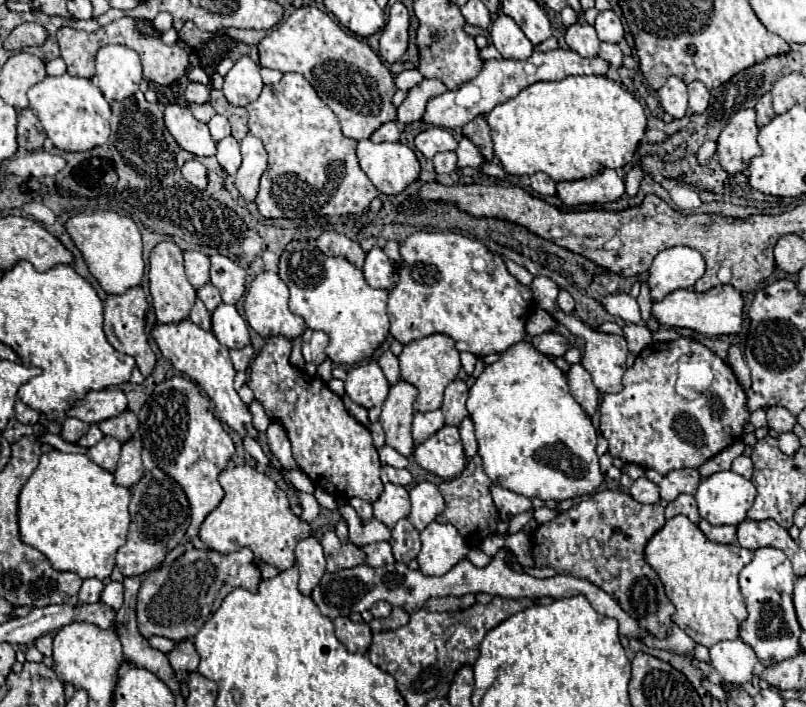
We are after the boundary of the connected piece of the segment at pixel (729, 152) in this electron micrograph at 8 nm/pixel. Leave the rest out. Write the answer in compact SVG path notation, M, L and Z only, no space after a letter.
M744 108L738 110L722 128L720 138L717 139L716 155L720 166L728 174L744 172L754 156L762 152L756 142L758 124L756 124L756 110Z

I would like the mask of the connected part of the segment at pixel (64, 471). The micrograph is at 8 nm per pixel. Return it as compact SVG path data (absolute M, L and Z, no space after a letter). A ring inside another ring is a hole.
M52 450L42 454L38 468L22 486L18 502L20 538L40 550L56 570L104 580L116 566L116 552L126 544L130 498L130 488L118 486L112 472L96 466L84 454Z

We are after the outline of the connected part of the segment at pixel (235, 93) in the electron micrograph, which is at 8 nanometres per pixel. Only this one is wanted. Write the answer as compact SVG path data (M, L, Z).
M242 56L224 76L222 92L232 106L248 106L258 98L262 86L260 66L250 56Z

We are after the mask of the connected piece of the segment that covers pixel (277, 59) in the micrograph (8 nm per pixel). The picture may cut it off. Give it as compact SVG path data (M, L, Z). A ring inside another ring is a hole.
M304 6L292 12L282 24L258 44L260 66L280 72L300 72L316 88L318 96L340 118L342 134L354 140L370 138L384 122L396 120L392 96L396 92L390 70L366 40L344 32L326 12Z

